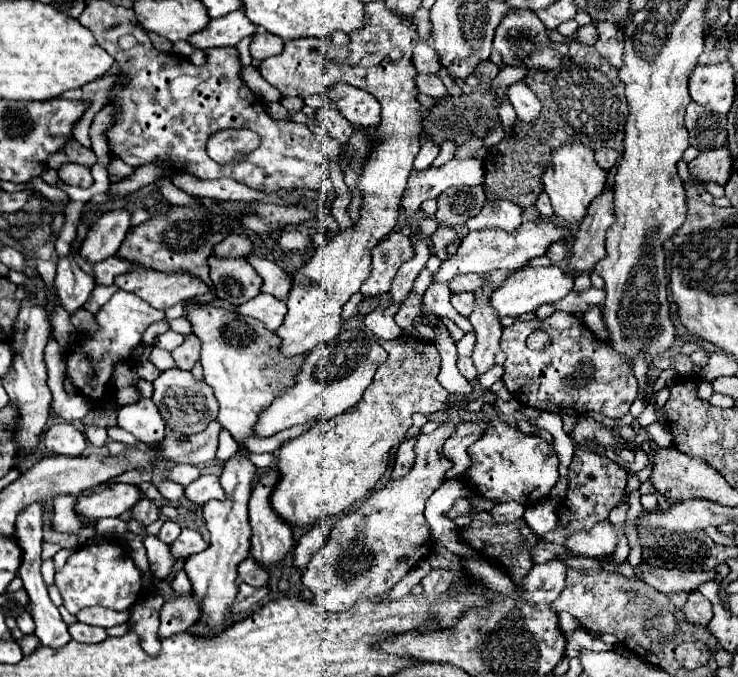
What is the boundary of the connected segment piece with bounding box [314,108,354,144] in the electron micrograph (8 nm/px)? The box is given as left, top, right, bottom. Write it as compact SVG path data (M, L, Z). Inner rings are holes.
M318 108L315 110L314 117L316 122L340 144L346 144L348 138L352 136L352 124L338 112L332 108Z

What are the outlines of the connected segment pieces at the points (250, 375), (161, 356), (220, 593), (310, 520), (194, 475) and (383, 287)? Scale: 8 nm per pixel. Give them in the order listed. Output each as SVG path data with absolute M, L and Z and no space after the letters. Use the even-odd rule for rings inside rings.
M198 300L184 302L184 310L186 320L192 324L192 334L202 342L200 364L204 368L206 384L214 390L220 404L218 422L234 438L252 436L252 426L256 424L258 414L268 408L284 388L294 384L304 356L294 356L294 372L290 372L286 370L286 364L278 362L282 356L280 338L274 332L268 332L258 320Z
M156 346L152 348L148 360L150 360L160 372L164 372L164 370L168 370L168 368L174 366L174 360L172 360L170 352L166 352L166 350L162 350L162 348L156 348Z
M234 456L226 462L224 472L220 476L220 482L226 490L226 500L210 500L204 504L204 520L210 530L210 546L196 554L190 556L188 562L184 564L184 570L192 582L192 592L194 596L202 602L202 614L200 618L206 620L210 626L222 624L226 610L232 606L236 594L238 594L238 564L248 558L250 552L250 524L248 524L248 498L252 494L252 484L256 476L256 466L246 458L246 456Z
M408 334L398 340L378 338L378 344L388 352L388 358L376 370L374 382L366 388L356 408L312 426L304 434L284 442L278 452L276 466L282 472L282 480L274 488L272 506L292 526L310 528L318 520L348 512L354 502L368 498L388 468L392 446L406 438L414 412L436 414L454 404L460 404L466 412L480 412L480 400L462 398L460 402L458 396L440 386L436 380L440 356L430 340Z
M177 464L166 477L166 480L176 482L183 487L186 487L200 476L200 469L197 466L189 464Z
M400 232L388 234L380 244L376 244L376 248L372 248L372 272L360 292L364 296L386 294L398 268L408 262L412 254L414 250L408 236Z

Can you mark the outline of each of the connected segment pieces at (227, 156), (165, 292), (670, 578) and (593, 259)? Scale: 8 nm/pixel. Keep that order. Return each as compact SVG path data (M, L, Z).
M225 129L208 140L208 152L214 162L223 165L240 160L259 145L260 137L251 130Z
M138 268L126 274L116 276L114 284L126 292L134 292L136 296L140 296L142 300L146 300L148 304L152 304L158 310L166 310L170 306L174 306L176 302L206 294L210 288L196 276L188 276L186 272L176 272L176 274L168 274L168 272L158 272L158 270L150 270L150 268Z
M642 564L642 572L644 572L644 582L664 594L674 594L674 592L690 594L690 592L698 590L700 584L714 580L718 574L716 570L712 570L712 572L688 572L686 570L686 572L682 572L676 568L650 568L646 564Z
M610 190L602 192L598 198L592 200L586 218L582 220L574 244L572 254L568 262L570 274L582 274L590 272L596 262L600 262L606 256L604 250L604 238L606 230L614 224L614 194Z

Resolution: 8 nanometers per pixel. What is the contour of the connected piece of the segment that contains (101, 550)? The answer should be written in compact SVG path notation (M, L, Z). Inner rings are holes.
M106 540L102 544L80 546L80 550L66 560L62 571L55 573L55 585L64 598L64 608L70 614L78 614L88 606L104 606L112 610L130 608L138 600L138 594L144 592L140 578L142 574L134 566L134 560L126 554L124 546Z

